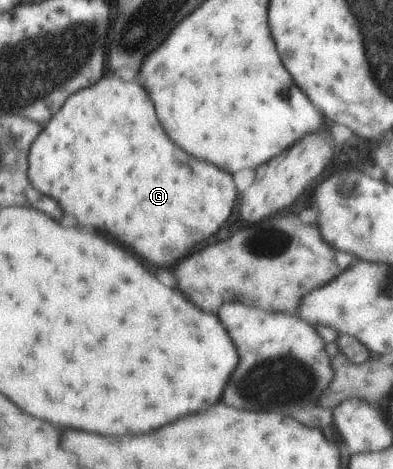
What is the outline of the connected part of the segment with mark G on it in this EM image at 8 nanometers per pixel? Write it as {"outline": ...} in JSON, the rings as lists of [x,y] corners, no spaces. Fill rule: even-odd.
{"outline":[[[108,73],[102,77],[97,84],[86,87],[82,91],[75,92],[65,101],[65,106],[58,111],[49,123],[44,126],[38,138],[33,142],[29,152],[29,176],[32,184],[46,196],[54,196],[54,200],[58,200],[62,204],[62,210],[66,214],[72,214],[78,222],[80,228],[94,228],[100,232],[108,232],[114,238],[118,238],[122,244],[126,244],[130,250],[134,252],[142,252],[142,256],[146,256],[146,260],[150,260],[150,264],[180,264],[186,256],[190,256],[190,252],[198,252],[198,246],[206,244],[208,238],[212,238],[232,216],[236,200],[238,200],[238,190],[234,184],[232,174],[204,162],[198,160],[190,154],[186,154],[182,148],[178,148],[166,134],[166,130],[162,128],[158,116],[156,116],[156,108],[148,96],[148,92],[144,92],[144,86],[138,84],[138,80],[134,82],[124,82],[117,75]]]}

